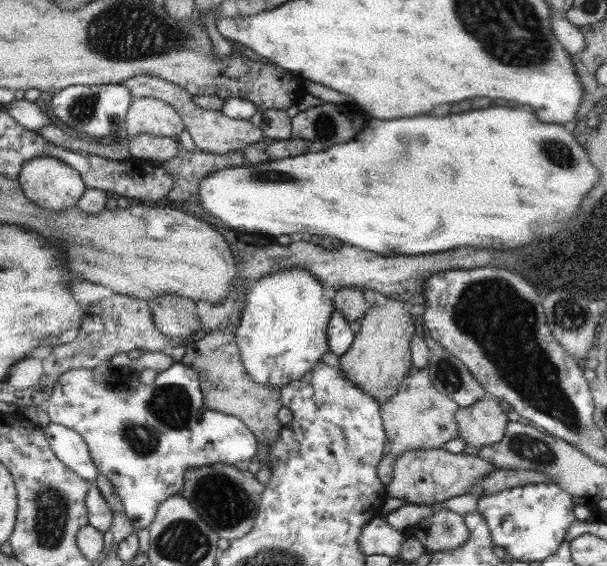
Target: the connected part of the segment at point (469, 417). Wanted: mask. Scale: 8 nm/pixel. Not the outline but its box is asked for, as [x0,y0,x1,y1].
[454,396,508,449]

